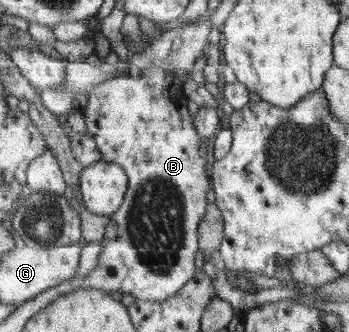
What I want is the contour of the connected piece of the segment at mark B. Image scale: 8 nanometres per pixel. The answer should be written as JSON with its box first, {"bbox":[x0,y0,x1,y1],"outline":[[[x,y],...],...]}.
{"bbox":[76,67,213,302],"outline":[[[148,67],[141,71],[142,75],[138,79],[132,79],[127,75],[119,76],[118,78],[108,79],[107,81],[97,85],[88,99],[88,105],[84,109],[84,118],[87,125],[87,133],[94,137],[100,152],[104,155],[105,161],[116,163],[124,167],[129,177],[129,188],[124,203],[119,208],[119,211],[112,214],[110,223],[106,228],[106,236],[104,241],[101,242],[101,253],[99,254],[98,265],[83,278],[78,277],[76,283],[79,289],[84,288],[96,288],[99,290],[105,290],[108,292],[119,291],[122,294],[128,294],[133,296],[136,301],[145,300],[146,302],[156,302],[161,300],[168,300],[175,297],[179,291],[196,275],[196,253],[200,249],[199,245],[199,225],[204,219],[204,216],[208,213],[208,191],[212,190],[213,183],[211,181],[211,166],[213,161],[212,156],[212,141],[204,141],[198,131],[196,131],[195,116],[190,115],[187,107],[187,99],[181,92],[181,83],[176,79],[170,80],[166,76],[166,71],[162,67]]]}

